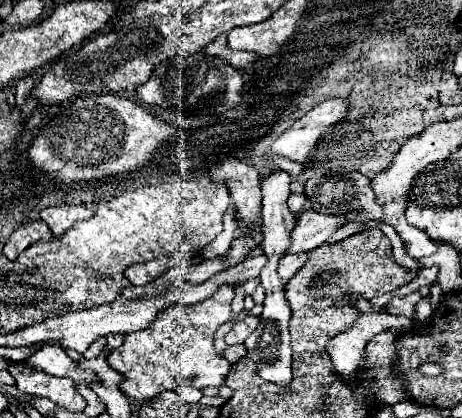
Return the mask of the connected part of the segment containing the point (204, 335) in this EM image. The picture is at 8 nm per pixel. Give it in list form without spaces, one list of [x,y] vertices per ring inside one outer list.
[[[220,286],[212,298],[196,306],[170,306],[162,310],[146,330],[126,334],[122,346],[112,350],[106,358],[108,364],[124,376],[122,392],[128,398],[144,402],[178,386],[194,386],[200,390],[206,386],[222,386],[230,364],[214,352],[212,338],[218,326],[230,320],[232,298],[234,290],[230,286]]]

